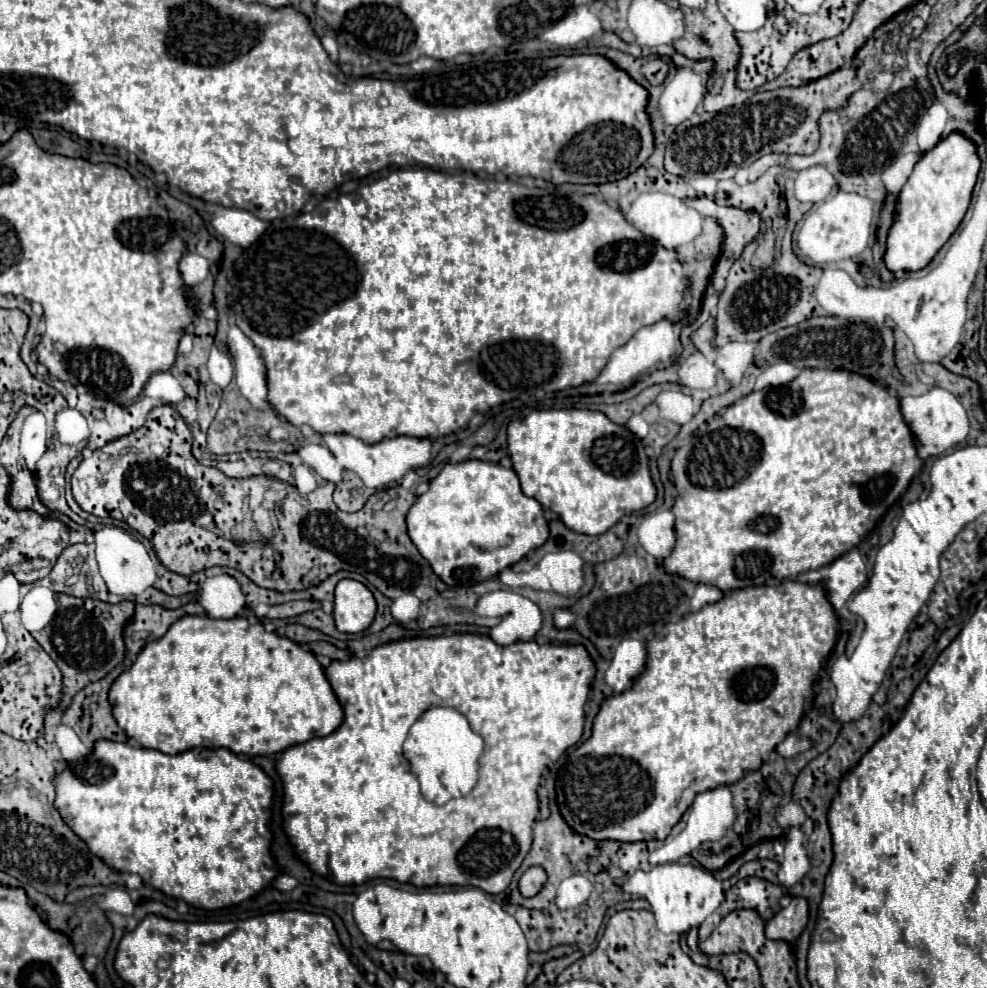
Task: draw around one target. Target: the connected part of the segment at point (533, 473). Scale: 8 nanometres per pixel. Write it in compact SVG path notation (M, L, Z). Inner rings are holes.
M549 409L531 411L519 421L507 425L507 447L513 469L521 481L521 491L537 499L545 509L561 517L565 527L585 535L601 535L611 529L623 515L651 505L657 497L649 473L649 459L643 443L623 425L613 423L601 411L589 409Z

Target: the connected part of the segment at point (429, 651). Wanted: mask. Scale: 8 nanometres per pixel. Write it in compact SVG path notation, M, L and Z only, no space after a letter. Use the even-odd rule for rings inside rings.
M455 633L455 635L441 635L434 637L415 637L415 639L399 639L385 645L375 647L367 657L351 657L343 661L331 661L329 667L325 667L325 677L329 685L333 687L333 693L343 707L343 723L327 737L315 737L305 743L293 745L285 751L281 751L277 759L277 773L283 781L283 805L281 805L281 817L283 817L283 831L289 837L289 843L293 845L295 853L301 861L307 863L311 871L317 875L337 883L337 885L361 885L371 879L395 879L399 883L411 883L415 887L431 887L431 885L463 885L463 887L477 887L491 895L497 895L507 889L513 873L523 863L525 855L531 849L531 825L539 811L539 799L537 799L537 787L541 783L541 775L547 769L547 765L555 763L571 745L575 745L583 735L583 723L585 713L583 705L589 695L589 687L595 675L595 665L581 645L537 645L535 641L525 643L513 643L513 645L497 645L491 637L473 635L473 633ZM433 707L453 707L465 719L469 721L471 729L483 739L483 753L479 757L479 781L471 789L471 793L451 799L445 805L435 805L427 801L419 791L417 775L411 769L411 763L403 757L403 743L407 739L407 733L411 725Z

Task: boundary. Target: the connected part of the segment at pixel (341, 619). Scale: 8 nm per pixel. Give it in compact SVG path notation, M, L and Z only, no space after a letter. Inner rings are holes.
M343 579L335 589L335 625L343 633L365 631L377 613L377 603L373 593L355 579Z

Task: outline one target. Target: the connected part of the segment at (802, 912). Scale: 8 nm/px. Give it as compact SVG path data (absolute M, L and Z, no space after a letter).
M793 897L787 907L783 907L765 923L765 937L793 943L805 929L807 919L809 919L807 899Z

